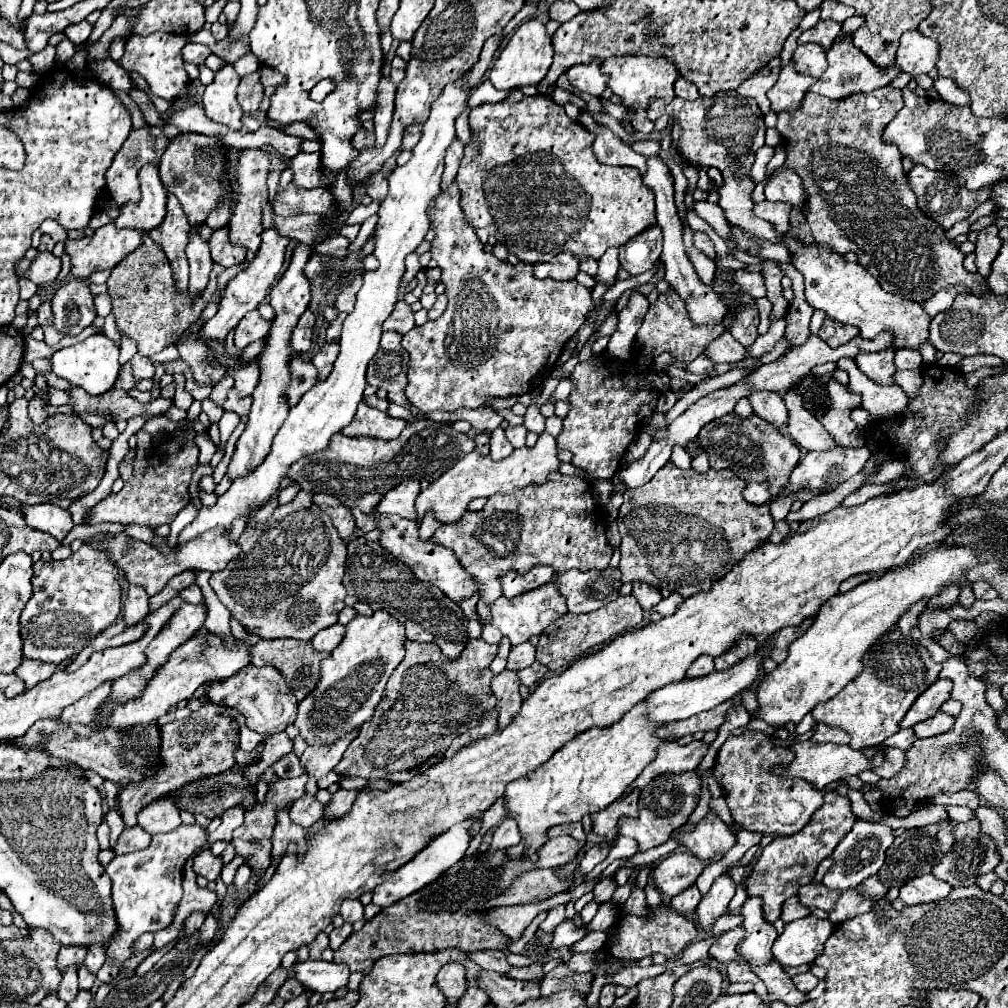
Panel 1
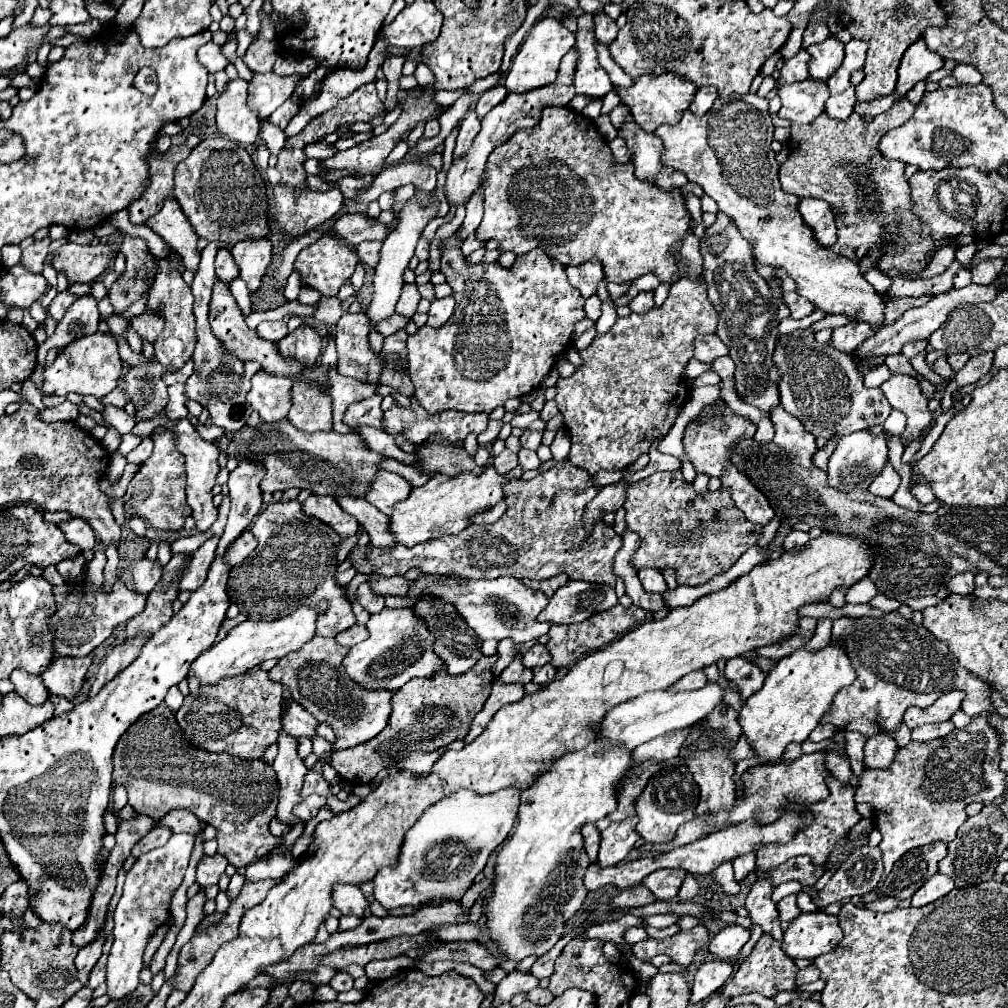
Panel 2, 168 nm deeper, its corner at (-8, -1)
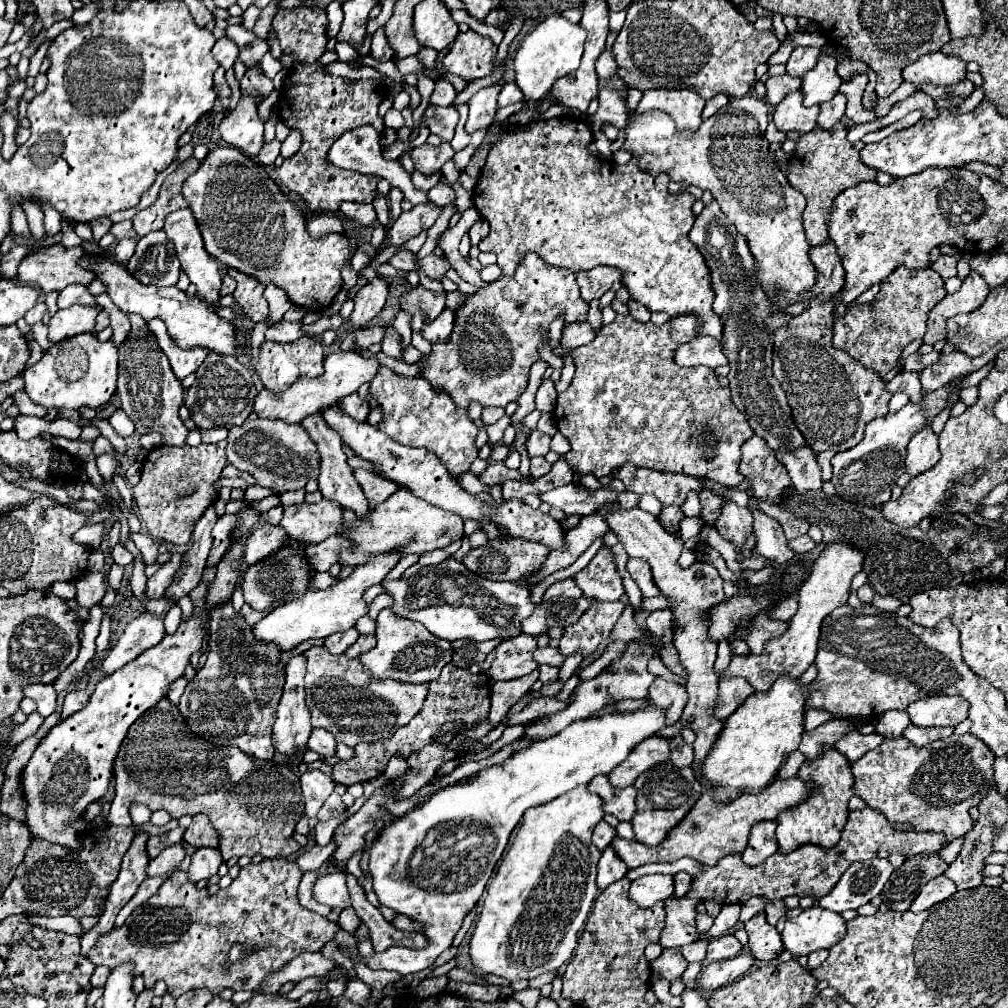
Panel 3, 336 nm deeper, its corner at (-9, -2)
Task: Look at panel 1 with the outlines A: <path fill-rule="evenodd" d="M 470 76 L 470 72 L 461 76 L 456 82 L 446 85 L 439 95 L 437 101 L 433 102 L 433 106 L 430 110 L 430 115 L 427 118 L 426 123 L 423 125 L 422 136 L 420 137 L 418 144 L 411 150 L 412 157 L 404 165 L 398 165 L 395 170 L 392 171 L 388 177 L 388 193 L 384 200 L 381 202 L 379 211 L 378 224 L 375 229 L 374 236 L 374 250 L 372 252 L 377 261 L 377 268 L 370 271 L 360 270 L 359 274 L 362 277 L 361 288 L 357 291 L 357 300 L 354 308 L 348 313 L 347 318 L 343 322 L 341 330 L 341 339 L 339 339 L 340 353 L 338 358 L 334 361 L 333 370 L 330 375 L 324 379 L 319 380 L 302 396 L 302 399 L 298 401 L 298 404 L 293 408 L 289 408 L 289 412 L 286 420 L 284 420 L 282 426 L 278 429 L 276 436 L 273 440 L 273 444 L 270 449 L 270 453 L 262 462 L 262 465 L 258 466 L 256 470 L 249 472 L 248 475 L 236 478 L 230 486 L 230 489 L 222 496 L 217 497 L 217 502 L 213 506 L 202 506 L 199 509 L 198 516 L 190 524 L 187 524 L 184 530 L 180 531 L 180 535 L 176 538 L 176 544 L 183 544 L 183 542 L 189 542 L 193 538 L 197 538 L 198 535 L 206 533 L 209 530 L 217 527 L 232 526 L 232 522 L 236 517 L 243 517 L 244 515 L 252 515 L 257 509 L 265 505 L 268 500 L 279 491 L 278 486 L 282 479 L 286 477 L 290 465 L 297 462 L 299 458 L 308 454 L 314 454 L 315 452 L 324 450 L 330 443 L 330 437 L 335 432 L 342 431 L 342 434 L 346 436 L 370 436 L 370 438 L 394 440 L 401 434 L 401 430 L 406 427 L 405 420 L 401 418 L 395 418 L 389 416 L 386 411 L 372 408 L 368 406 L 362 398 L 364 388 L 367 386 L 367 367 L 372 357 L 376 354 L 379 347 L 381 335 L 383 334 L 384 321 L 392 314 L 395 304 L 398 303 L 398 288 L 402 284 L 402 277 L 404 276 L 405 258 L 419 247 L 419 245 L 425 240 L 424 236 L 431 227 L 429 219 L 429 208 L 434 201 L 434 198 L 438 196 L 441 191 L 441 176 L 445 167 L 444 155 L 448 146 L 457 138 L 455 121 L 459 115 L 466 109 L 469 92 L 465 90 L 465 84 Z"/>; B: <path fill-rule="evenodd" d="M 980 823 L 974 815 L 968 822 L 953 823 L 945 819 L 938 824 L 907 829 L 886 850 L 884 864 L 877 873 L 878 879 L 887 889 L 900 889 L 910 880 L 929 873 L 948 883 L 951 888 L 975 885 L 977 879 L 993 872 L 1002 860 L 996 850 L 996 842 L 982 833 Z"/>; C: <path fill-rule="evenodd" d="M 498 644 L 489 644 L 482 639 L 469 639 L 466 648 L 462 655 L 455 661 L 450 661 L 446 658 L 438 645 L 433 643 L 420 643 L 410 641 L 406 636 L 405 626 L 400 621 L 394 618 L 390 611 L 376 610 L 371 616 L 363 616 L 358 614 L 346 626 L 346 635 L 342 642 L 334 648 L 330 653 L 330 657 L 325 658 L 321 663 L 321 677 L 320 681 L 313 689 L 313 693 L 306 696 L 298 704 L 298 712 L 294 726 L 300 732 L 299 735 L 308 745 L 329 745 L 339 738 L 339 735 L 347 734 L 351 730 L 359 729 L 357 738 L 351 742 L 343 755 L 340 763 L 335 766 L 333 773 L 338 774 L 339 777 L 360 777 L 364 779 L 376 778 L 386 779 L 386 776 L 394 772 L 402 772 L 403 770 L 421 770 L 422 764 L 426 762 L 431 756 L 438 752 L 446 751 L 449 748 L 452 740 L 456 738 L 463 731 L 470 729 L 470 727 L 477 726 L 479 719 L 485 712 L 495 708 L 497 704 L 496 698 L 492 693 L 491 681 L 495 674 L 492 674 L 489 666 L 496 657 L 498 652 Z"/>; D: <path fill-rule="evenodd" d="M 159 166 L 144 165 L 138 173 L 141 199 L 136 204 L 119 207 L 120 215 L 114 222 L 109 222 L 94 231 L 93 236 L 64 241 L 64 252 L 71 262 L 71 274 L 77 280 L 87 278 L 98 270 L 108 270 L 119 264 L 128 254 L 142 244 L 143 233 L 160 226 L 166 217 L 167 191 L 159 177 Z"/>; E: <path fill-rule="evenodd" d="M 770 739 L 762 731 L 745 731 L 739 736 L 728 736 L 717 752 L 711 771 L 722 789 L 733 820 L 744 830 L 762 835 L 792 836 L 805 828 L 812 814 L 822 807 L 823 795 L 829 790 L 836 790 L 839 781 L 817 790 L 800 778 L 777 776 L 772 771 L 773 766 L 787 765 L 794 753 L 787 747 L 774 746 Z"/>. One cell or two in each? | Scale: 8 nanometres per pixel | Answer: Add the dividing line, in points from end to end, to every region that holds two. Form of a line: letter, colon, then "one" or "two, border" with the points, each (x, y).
A: two, border (363, 401), (357, 406), (349, 423), (341, 430)
B: two, border (955, 823), (952, 828), (953, 842), (931, 867), (931, 872)
C: two, border (408, 638), (404, 642), (404, 656), (389, 675), (380, 701), (369, 718), (358, 728)
D: two, border (113, 222), (119, 228), (130, 227), (138, 229), (142, 233)
E: one

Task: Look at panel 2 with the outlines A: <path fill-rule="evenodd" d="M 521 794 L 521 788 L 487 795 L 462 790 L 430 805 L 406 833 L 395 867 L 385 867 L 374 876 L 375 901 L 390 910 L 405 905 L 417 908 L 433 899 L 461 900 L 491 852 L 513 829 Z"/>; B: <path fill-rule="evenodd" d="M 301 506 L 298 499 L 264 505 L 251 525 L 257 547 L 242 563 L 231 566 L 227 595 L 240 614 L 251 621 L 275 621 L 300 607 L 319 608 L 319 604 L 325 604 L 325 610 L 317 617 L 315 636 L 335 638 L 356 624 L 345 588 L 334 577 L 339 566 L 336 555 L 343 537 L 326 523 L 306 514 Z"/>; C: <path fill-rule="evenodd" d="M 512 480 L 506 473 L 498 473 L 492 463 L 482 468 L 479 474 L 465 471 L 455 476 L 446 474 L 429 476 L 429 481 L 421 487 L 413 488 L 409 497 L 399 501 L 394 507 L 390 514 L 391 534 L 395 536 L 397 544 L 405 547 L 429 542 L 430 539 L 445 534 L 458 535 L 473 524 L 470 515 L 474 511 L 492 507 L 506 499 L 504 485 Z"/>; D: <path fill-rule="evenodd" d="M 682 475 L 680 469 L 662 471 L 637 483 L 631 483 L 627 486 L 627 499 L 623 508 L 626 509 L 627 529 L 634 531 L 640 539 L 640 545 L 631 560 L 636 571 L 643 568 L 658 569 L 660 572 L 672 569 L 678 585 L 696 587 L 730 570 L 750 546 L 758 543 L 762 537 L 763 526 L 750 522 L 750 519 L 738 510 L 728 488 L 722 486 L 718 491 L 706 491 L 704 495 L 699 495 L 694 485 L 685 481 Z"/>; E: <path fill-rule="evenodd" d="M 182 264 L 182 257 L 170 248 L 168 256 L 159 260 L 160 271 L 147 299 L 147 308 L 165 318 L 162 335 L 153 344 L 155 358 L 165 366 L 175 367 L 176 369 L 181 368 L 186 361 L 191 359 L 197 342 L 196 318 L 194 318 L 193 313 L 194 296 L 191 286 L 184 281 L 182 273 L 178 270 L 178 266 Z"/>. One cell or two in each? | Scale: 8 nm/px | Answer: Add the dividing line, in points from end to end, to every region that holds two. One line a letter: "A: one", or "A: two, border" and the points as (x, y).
A: one
B: one
C: one
D: one
E: one

